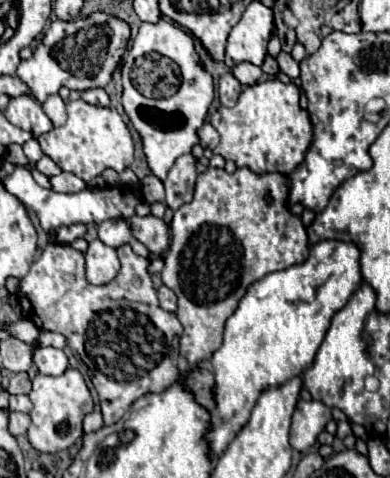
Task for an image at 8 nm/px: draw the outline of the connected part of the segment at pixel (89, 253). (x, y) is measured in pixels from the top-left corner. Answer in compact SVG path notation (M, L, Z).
M100 240L90 242L86 250L86 278L90 284L108 284L116 278L120 270L120 260L114 248Z

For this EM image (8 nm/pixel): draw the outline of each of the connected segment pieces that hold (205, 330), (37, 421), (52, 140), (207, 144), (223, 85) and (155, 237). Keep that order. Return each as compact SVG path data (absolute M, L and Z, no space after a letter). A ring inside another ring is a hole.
M208 168L206 172L198 174L194 200L174 212L172 244L168 256L164 258L162 270L162 282L178 296L176 316L184 326L180 352L186 356L188 364L194 366L202 360L208 360L222 346L226 320L234 314L250 284L262 280L272 272L302 264L306 258L308 234L302 226L302 220L294 216L286 206L286 176L270 172L256 174L248 168L240 168L234 174L228 174L220 168ZM234 242L238 242L242 250L234 250Z
M68 368L60 376L46 376L46 374L38 372L32 378L32 390L28 396L34 404L34 408L30 412L32 424L28 428L28 440L38 452L44 452L44 454L64 452L84 436L82 420L86 414L90 414L94 410L94 400L78 370Z
M70 100L66 110L68 122L64 126L38 136L44 154L50 156L64 172L72 172L78 178L90 182L106 168L122 172L134 162L134 140L116 108L102 108L84 100Z
M204 123L198 131L198 136L203 148L214 149L220 142L220 135L210 123Z
M226 72L226 74L220 78L220 84L218 84L218 96L220 96L222 106L234 106L234 104L238 102L240 92L242 92L240 82L238 82L230 72Z
M134 216L126 220L134 238L140 240L150 252L154 254L162 254L168 244L170 244L170 230L164 224L164 220L156 218L156 216Z

